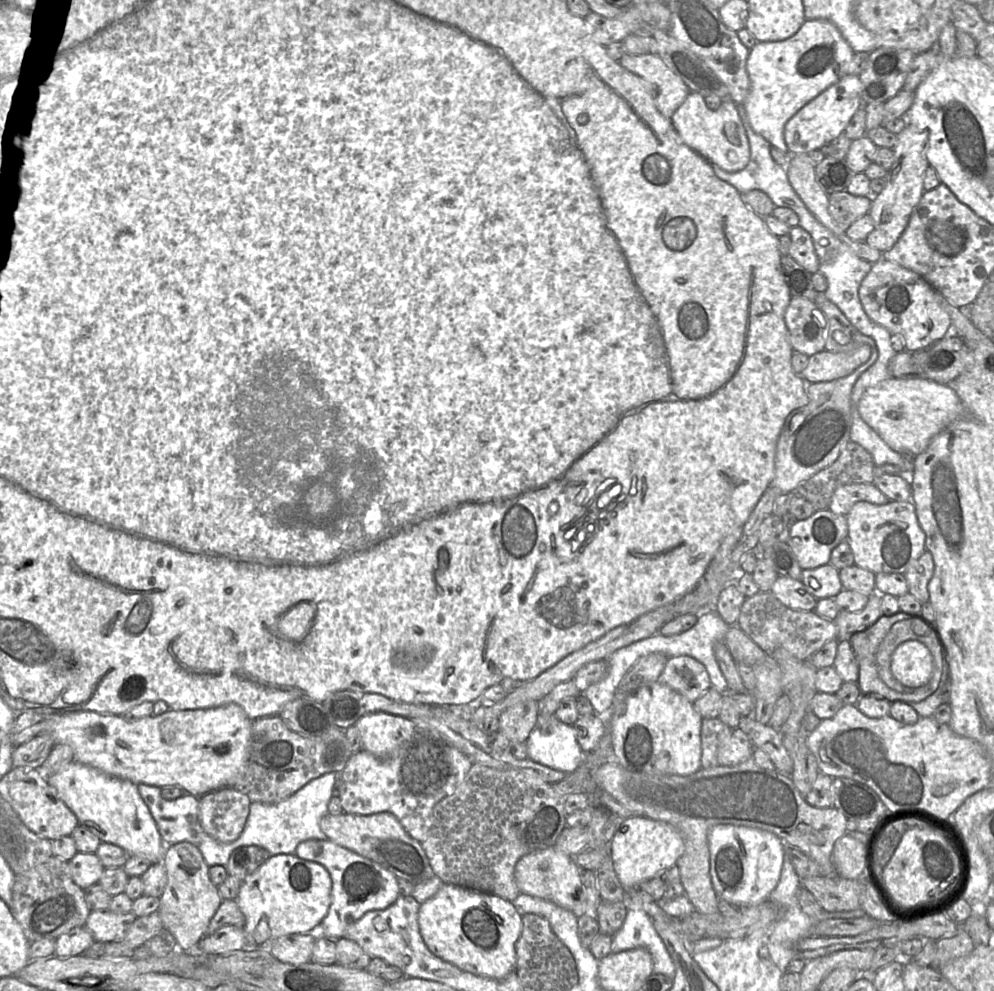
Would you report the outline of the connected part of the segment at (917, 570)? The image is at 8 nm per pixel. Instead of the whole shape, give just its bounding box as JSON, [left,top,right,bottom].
[904,550,934,604]

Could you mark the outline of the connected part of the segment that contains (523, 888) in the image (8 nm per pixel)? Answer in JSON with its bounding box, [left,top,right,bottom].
[514,846,586,918]

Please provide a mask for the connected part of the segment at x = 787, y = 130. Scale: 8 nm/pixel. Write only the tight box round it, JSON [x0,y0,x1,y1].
[784,74,862,154]

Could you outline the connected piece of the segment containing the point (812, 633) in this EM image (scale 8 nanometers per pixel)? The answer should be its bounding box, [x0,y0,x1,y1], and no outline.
[736,591,839,660]

